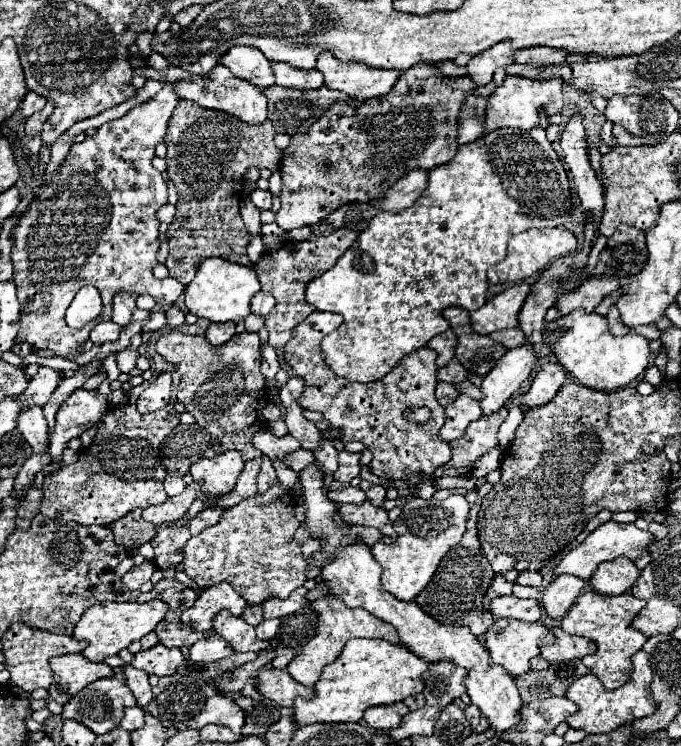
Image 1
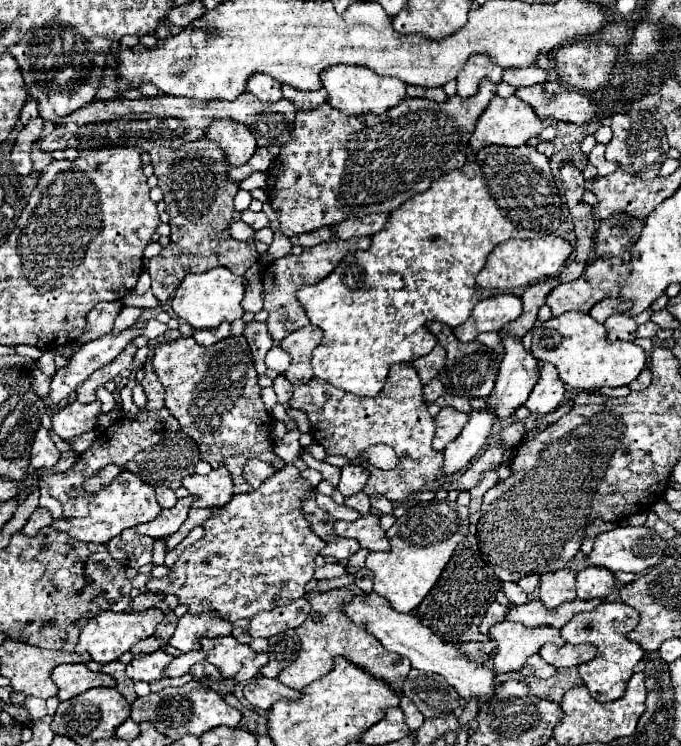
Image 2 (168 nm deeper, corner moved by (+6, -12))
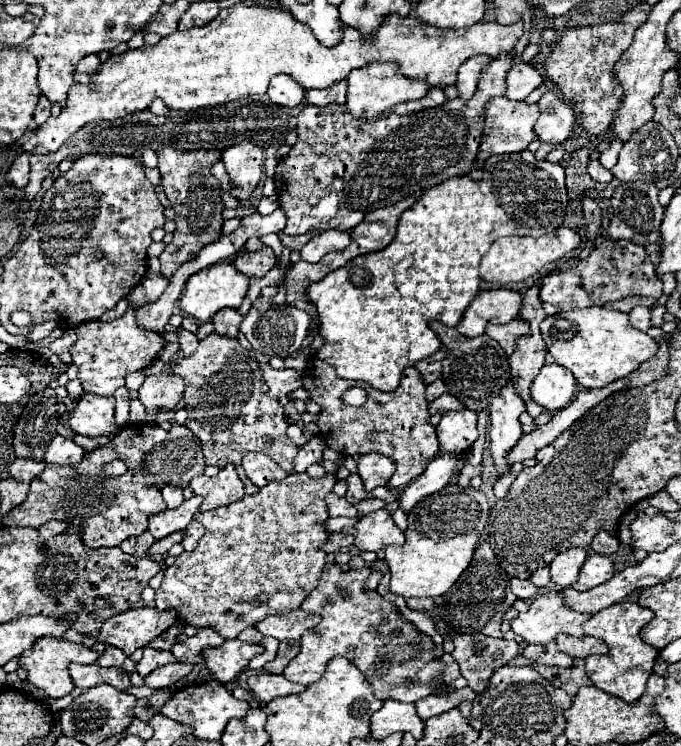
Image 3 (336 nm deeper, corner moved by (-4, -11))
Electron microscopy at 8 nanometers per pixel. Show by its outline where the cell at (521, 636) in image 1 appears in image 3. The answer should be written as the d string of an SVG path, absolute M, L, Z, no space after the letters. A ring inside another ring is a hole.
M555 589L543 591L545 595L537 597L529 611L519 613L511 621L511 631L527 645L545 645L553 641L559 633L583 637L583 623L591 617L585 613L575 613L561 603L561 593Z

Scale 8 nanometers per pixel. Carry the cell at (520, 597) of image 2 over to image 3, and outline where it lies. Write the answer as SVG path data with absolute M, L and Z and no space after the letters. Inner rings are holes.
M511 579L511 589L513 593L519 597L519 599L533 599L535 593L537 593L537 587L527 579L527 581L521 581L521 579Z

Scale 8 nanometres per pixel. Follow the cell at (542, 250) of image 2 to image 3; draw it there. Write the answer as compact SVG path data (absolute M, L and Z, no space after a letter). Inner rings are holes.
M559 227L543 237L501 237L491 245L491 249L481 259L481 269L479 269L481 279L487 283L495 283L495 285L527 281L535 273L541 273L543 269L551 267L555 261L559 261L567 253L575 251L579 243L581 243L579 235L565 227Z

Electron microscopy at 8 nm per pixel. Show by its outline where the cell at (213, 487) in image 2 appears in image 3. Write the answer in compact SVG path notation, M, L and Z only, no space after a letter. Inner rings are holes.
M227 465L223 467L215 477L193 477L189 487L193 489L193 495L201 495L203 503L201 503L201 511L211 511L219 505L227 505L231 501L239 501L243 499L245 491L243 491L243 481L239 479L235 467Z

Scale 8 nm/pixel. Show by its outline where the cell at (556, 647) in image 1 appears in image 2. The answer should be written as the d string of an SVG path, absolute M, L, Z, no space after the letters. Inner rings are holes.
M545 644L541 648L541 658L555 668L569 668L569 666L579 666L595 658L597 648L593 644L565 644L557 648L555 644Z

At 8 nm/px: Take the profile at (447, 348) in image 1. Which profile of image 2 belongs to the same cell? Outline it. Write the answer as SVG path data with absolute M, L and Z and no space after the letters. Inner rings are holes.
M437 344L427 356L417 358L413 362L413 368L419 374L421 384L427 384L429 380L433 380L437 376L437 372L443 368L443 362L445 362L445 348L441 348L441 344Z

